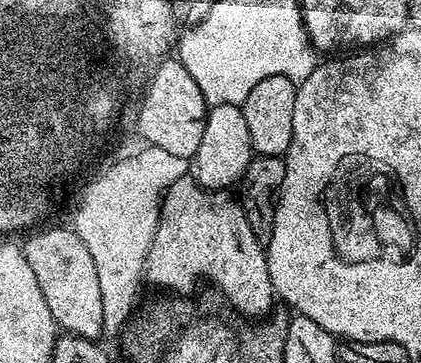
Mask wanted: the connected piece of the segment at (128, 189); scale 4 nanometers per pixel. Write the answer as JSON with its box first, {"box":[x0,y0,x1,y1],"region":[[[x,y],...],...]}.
{"box":[76,146,191,338],"region":[[[156,146],[135,150],[92,187],[83,186],[78,201],[76,232],[87,245],[97,268],[102,292],[103,334],[115,338],[129,321],[128,305],[142,257],[148,257],[160,221],[163,194],[191,170],[189,158],[162,152]]]}

